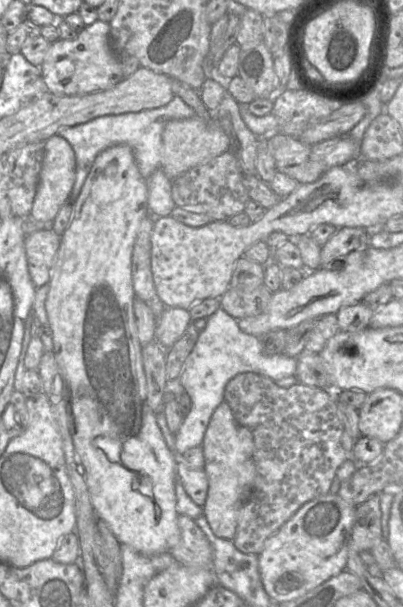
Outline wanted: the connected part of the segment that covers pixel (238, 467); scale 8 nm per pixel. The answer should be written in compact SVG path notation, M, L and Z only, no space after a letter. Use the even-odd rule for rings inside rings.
M223 401L210 418L201 448L205 460L204 471L208 478L203 515L215 536L232 541L238 512L253 492L256 475L253 435L235 420L231 408Z

